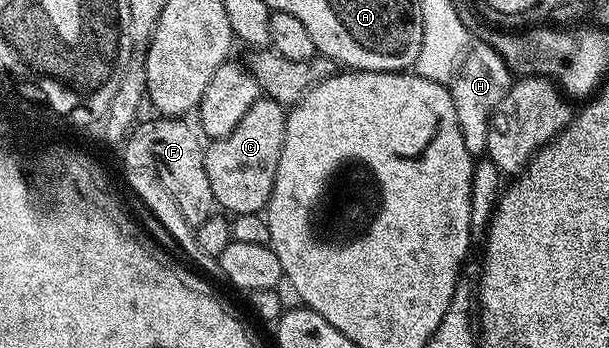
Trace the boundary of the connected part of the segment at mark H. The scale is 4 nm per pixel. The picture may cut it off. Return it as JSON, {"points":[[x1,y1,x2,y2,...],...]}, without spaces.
{"points":[[476,43,470,47,449,87,452,92,452,104,455,105,456,119,460,132,463,133,464,148,474,158,485,154,490,116,510,90,512,83,512,73,493,48,485,43]]}

